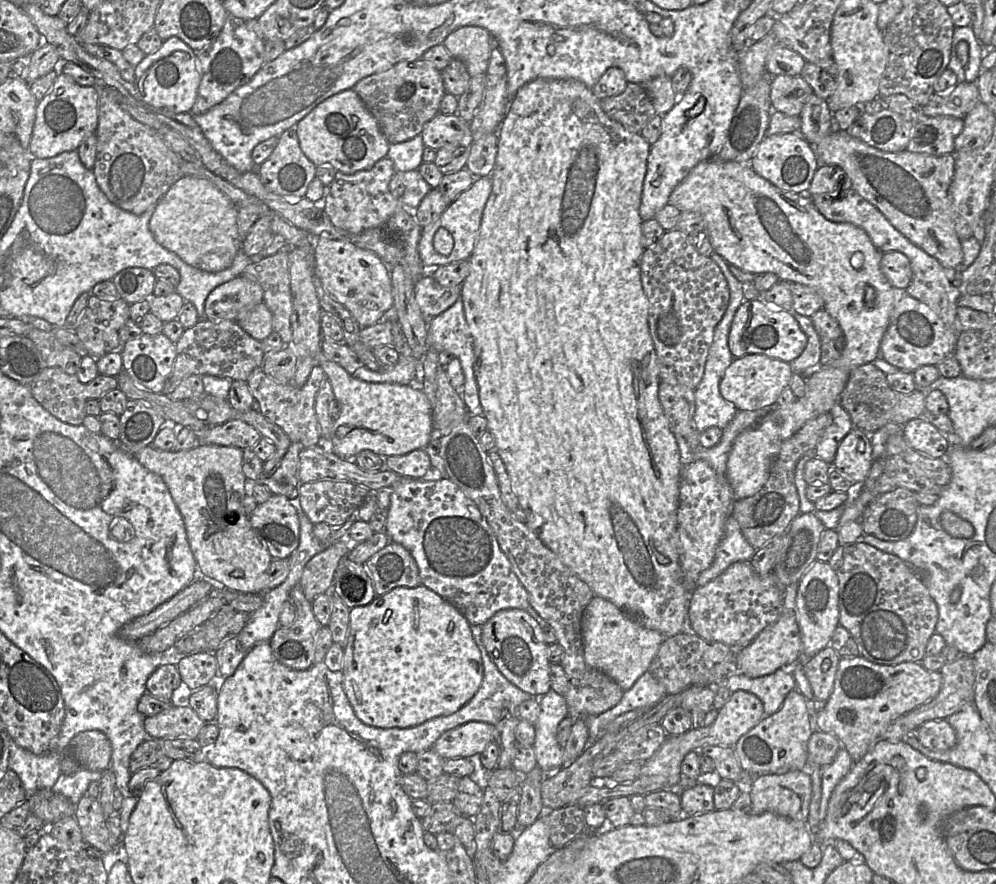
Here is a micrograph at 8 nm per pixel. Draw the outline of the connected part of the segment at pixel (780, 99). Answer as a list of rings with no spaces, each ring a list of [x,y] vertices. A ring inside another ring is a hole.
[[[800,75],[773,76],[770,90],[772,111],[787,116],[800,116],[805,102],[812,93],[812,88]]]

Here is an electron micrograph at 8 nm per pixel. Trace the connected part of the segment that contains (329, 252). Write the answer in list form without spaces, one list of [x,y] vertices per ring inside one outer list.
[[[316,238],[314,275],[320,278],[330,295],[352,314],[361,328],[372,326],[393,314],[391,267],[369,250],[358,248],[348,240]]]

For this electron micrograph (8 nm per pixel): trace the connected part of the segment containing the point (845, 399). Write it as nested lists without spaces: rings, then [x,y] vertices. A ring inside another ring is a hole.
[[[873,363],[855,368],[849,375],[847,384],[841,393],[840,403],[849,413],[854,427],[866,434],[873,434],[889,422],[892,422],[892,410],[899,401],[899,395],[887,382],[886,374]]]

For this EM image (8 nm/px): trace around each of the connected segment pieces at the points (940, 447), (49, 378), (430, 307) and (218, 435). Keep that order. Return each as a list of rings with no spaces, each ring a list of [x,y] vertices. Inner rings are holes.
[[[921,417],[907,422],[903,433],[914,450],[931,458],[944,458],[950,448],[950,438]]]
[[[45,367],[36,380],[30,385],[33,397],[54,417],[71,425],[82,424],[85,416],[85,404],[88,400],[99,400],[107,392],[118,388],[114,376],[98,374],[88,383],[79,381],[76,374],[70,375],[55,367]]]
[[[430,273],[414,285],[415,300],[426,319],[434,318],[451,307],[461,297],[460,286],[442,286]]]
[[[231,420],[212,429],[194,431],[198,444],[212,444],[240,449],[252,449],[262,438],[251,425],[242,420]]]

